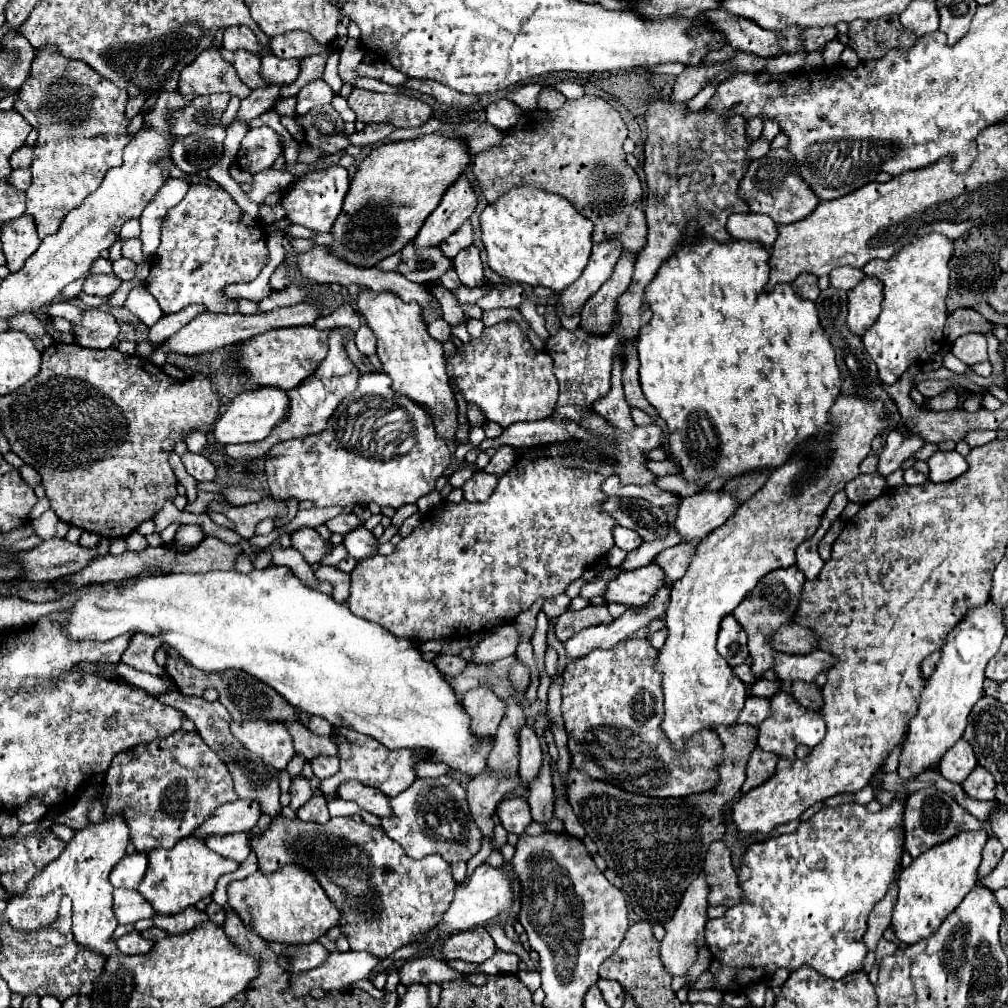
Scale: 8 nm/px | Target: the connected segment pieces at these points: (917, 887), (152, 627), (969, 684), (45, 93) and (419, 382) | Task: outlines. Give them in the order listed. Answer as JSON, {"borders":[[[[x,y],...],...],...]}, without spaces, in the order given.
{"borders":[[[[966,831],[938,847],[932,847],[916,857],[910,867],[902,869],[898,877],[898,899],[892,909],[892,929],[900,941],[912,945],[934,935],[942,921],[960,905],[964,895],[972,891],[978,881],[976,871],[986,839],[986,831]]],[[[288,567],[254,569],[248,575],[238,573],[238,571],[208,571],[208,573],[202,573],[202,575],[170,573],[170,575],[158,575],[158,577],[140,579],[132,587],[118,587],[116,583],[92,583],[92,585],[84,585],[84,587],[88,591],[80,597],[80,601],[74,603],[74,607],[70,607],[70,611],[72,611],[70,613],[70,621],[64,627],[70,633],[70,637],[74,637],[74,639],[108,641],[112,637],[118,637],[118,635],[124,635],[124,633],[130,633],[130,631],[156,635],[156,637],[162,639],[162,643],[166,647],[172,647],[188,663],[192,663],[194,667],[198,667],[202,671],[218,673],[218,671],[226,671],[226,669],[242,669],[248,675],[254,675],[256,679],[262,679],[264,683],[268,683],[290,705],[294,705],[294,707],[298,707],[298,709],[302,709],[302,711],[306,711],[310,715],[320,715],[320,717],[324,717],[326,721],[330,721],[336,727],[348,727],[348,729],[354,729],[358,733],[364,733],[364,735],[380,741],[388,749],[414,749],[414,751],[422,749],[422,751],[426,751],[426,755],[428,755],[426,759],[428,761],[444,763],[444,765],[450,767],[450,771],[458,771],[458,773],[464,773],[468,777],[478,777],[486,769],[488,755],[490,755],[490,751],[494,747],[494,737],[478,737],[478,735],[472,733],[472,729],[470,729],[470,715],[466,715],[458,695],[448,685],[448,681],[442,677],[442,673],[434,667],[434,663],[422,659],[418,645],[412,639],[394,639],[394,635],[384,631],[384,627],[378,627],[378,625],[374,625],[370,621],[364,621],[364,619],[358,619],[356,615],[352,615],[348,605],[340,605],[330,595],[304,587],[302,581],[298,581],[288,571]]],[[[988,601],[986,607],[970,611],[966,619],[962,619],[962,623],[946,637],[942,659],[926,681],[918,715],[910,721],[910,731],[902,745],[898,765],[898,775],[902,779],[914,779],[922,771],[940,763],[944,753],[964,735],[968,713],[982,697],[984,669],[998,653],[1004,637],[1006,629],[1002,627],[1002,611],[992,601]]],[[[38,47],[38,59],[34,61],[30,79],[18,89],[14,109],[38,129],[38,141],[34,145],[34,159],[32,159],[32,185],[26,191],[26,211],[24,215],[32,217],[38,229],[40,239],[58,231],[62,219],[68,211],[82,205],[86,195],[98,189],[104,175],[112,167],[122,165],[122,149],[132,139],[126,127],[130,119],[124,115],[124,107],[128,101],[128,93],[116,87],[114,83],[102,79],[92,67],[82,61],[60,57],[54,47]]],[[[362,289],[356,301],[356,311],[364,317],[366,325],[376,337],[376,351],[382,361],[384,373],[392,379],[392,387],[402,391],[408,399],[422,403],[434,411],[434,425],[438,437],[452,441],[456,439],[458,419],[456,419],[456,399],[448,385],[446,361],[442,343],[428,335],[428,327],[418,303],[404,303],[394,291],[376,293],[372,289]]]]}

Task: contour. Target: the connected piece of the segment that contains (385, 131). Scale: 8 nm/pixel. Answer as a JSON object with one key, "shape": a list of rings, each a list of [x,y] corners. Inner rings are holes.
{"shape":[[[372,123],[372,125],[366,125],[364,131],[352,133],[348,139],[352,145],[372,145],[372,143],[384,141],[392,131],[394,131],[392,123]]]}

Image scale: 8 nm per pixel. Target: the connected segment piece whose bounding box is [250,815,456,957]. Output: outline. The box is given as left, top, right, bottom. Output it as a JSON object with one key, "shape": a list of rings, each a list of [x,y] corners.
{"shape":[[[278,815],[258,837],[250,837],[250,849],[256,853],[258,871],[264,875],[288,863],[308,869],[322,885],[326,895],[342,911],[340,927],[352,951],[366,951],[378,957],[390,957],[396,949],[408,945],[414,935],[420,935],[422,931],[434,927],[434,923],[442,919],[442,913],[454,897],[456,883],[452,879],[450,865],[442,861],[440,855],[428,855],[426,859],[414,861],[404,855],[398,843],[394,843],[388,835],[382,835],[378,827],[372,827],[364,821],[354,821],[352,817],[332,817],[326,825],[318,825]]]}

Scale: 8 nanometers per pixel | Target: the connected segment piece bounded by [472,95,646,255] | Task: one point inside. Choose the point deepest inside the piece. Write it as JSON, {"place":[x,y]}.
{"place":[576,151]}

